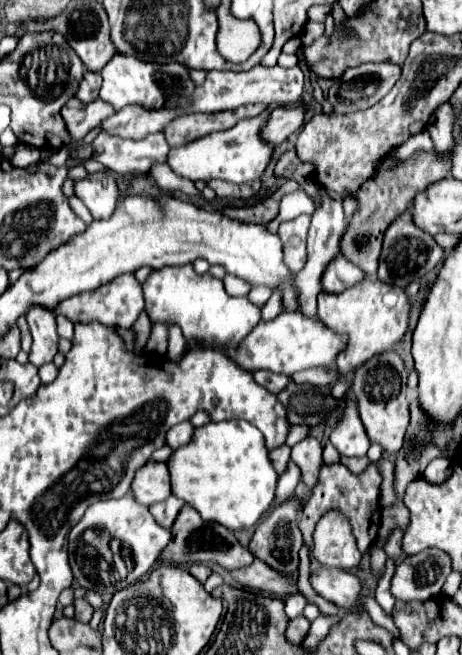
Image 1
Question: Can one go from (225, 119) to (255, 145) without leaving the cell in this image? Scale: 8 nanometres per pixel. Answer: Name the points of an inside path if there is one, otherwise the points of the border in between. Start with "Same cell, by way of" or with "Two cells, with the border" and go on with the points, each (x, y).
Two cells, with the border (179, 148), (213, 132), (231, 129), (242, 119), (257, 117), (261, 115), (261, 112), (266, 111), (269, 106)

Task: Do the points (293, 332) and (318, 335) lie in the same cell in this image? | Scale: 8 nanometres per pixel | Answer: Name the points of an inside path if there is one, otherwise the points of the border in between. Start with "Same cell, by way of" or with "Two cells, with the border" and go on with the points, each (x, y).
Same cell, by way of (306, 336)

